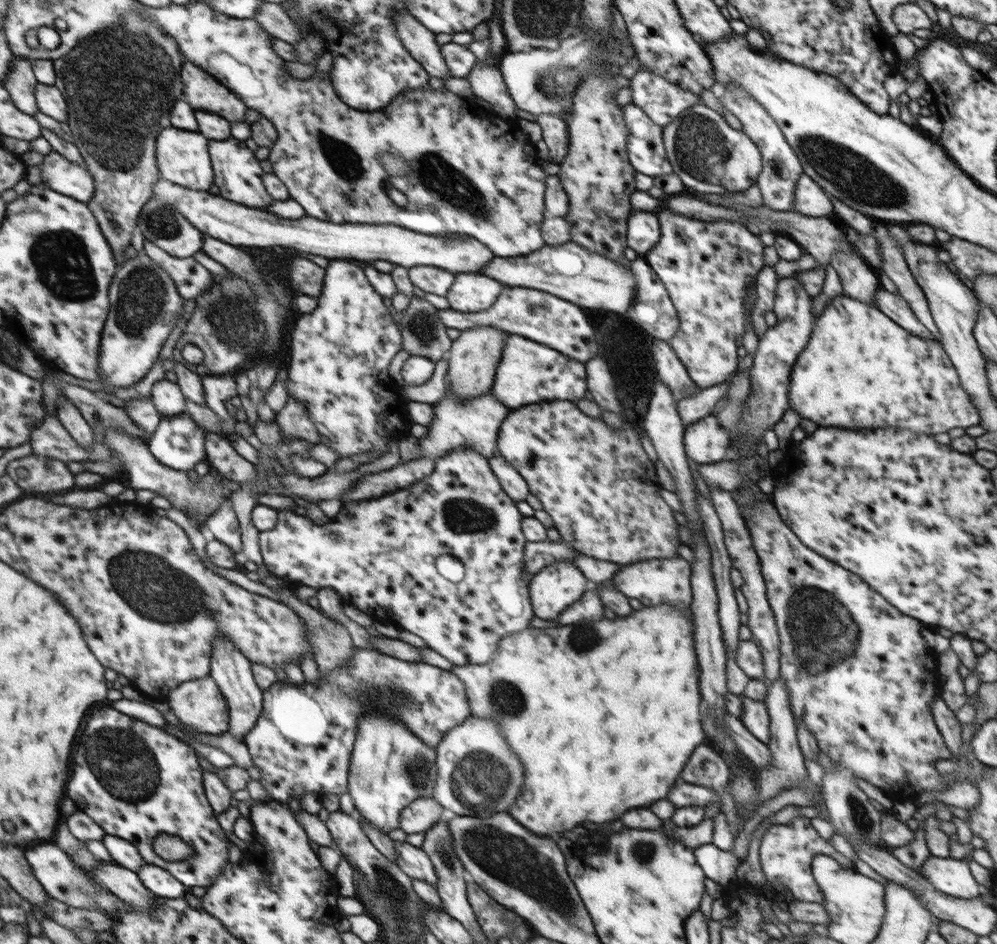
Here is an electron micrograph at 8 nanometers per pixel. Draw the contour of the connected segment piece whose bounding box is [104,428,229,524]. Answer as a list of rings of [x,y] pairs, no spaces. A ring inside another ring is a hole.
[[[109,428],[107,430],[105,440],[116,452],[116,456],[112,458],[112,462],[118,462],[128,472],[128,480],[130,480],[130,488],[137,490],[151,490],[161,494],[170,502],[172,508],[176,508],[184,512],[184,514],[197,520],[197,522],[206,522],[211,514],[221,508],[221,504],[227,500],[229,492],[222,487],[220,483],[220,476],[217,470],[211,469],[209,473],[203,476],[203,479],[195,477],[193,473],[187,471],[174,470],[165,463],[161,463],[149,449],[145,440],[142,438],[135,438],[135,436],[128,436],[121,430]]]

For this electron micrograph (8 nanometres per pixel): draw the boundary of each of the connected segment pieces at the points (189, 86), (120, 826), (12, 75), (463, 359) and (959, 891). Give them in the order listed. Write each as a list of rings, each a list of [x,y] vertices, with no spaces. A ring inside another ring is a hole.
[[[186,61],[186,70],[182,70],[182,82],[186,82],[186,102],[198,110],[208,110],[233,122],[244,122],[249,110],[238,95],[228,85],[218,84],[212,75],[202,72],[200,67]]]
[[[112,706],[90,716],[82,732],[82,746],[86,750],[86,764],[82,764],[82,750],[78,750],[78,754],[74,754],[74,778],[70,778],[70,798],[76,802],[78,811],[90,816],[107,835],[133,843],[146,863],[167,870],[187,888],[212,886],[228,860],[228,840],[205,793],[205,776],[202,776],[195,748],[178,740],[164,728],[154,728],[147,722],[132,720],[131,716],[118,712]],[[162,833],[180,837],[194,849],[193,857],[175,861],[160,858],[153,851],[153,844]]]
[[[15,55],[10,63],[10,72],[2,86],[9,92],[14,106],[18,110],[34,116],[38,111],[38,104],[35,98],[35,87],[37,84],[32,74],[31,59]]]
[[[479,326],[462,330],[460,336],[451,344],[449,353],[446,355],[448,361],[447,390],[459,396],[461,400],[482,396],[491,392],[495,379],[495,372],[502,359],[505,338],[509,335],[505,330],[495,326]]]
[[[931,855],[921,865],[921,874],[944,894],[961,899],[979,895],[980,884],[972,877],[966,859]]]

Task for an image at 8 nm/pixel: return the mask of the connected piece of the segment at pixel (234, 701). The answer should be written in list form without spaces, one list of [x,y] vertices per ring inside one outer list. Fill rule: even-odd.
[[[219,634],[215,638],[213,652],[211,653],[211,673],[214,683],[221,688],[229,705],[229,730],[228,732],[236,739],[244,740],[255,728],[261,713],[264,712],[264,692],[257,685],[253,674],[252,662],[242,654],[237,646],[230,642],[225,634]]]

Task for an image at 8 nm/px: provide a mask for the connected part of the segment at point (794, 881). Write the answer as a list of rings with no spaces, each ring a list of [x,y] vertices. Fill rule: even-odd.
[[[796,820],[790,825],[772,825],[761,838],[759,858],[766,877],[766,883],[775,887],[784,886],[793,897],[791,900],[804,902],[825,902],[824,893],[820,890],[813,875],[813,858],[824,854],[831,856],[842,868],[854,868],[853,861],[840,854],[826,839],[820,837],[808,820]]]

